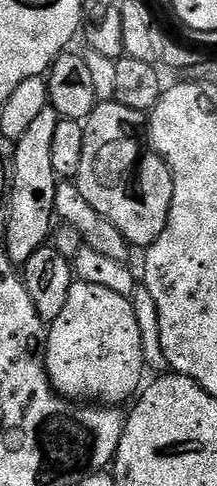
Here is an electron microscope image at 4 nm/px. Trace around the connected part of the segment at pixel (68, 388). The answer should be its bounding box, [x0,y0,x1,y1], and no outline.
[45,280,147,405]

